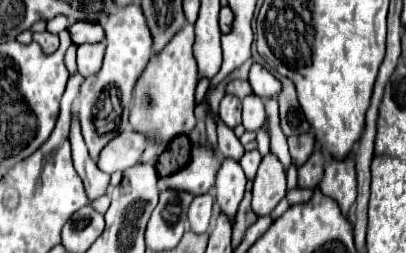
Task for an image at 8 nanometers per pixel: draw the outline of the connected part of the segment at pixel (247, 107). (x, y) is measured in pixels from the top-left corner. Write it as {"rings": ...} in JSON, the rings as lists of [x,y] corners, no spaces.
{"rings":[[[250,94],[242,100],[242,108],[244,108],[244,114],[242,114],[242,124],[246,130],[258,130],[266,118],[266,110],[264,110],[264,102],[260,96],[256,94]]]}

